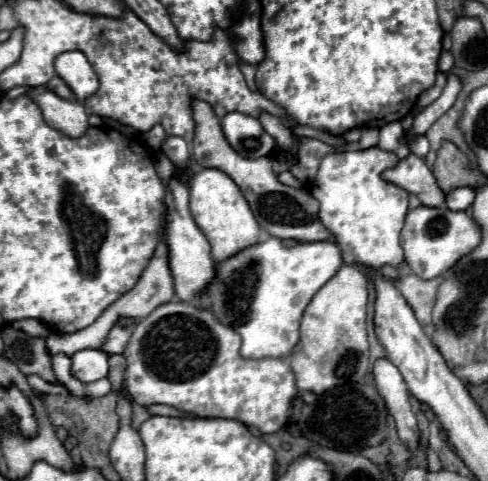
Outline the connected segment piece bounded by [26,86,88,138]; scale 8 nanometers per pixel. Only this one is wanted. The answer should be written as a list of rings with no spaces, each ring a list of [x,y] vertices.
[[[32,86],[26,96],[42,110],[44,122],[70,138],[78,138],[88,128],[88,116],[84,106],[76,100],[58,98],[48,86]]]

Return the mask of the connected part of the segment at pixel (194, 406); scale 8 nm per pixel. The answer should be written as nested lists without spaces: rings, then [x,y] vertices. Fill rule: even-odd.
[[[166,302],[152,310],[146,318],[138,320],[132,330],[132,338],[122,352],[126,358],[126,370],[122,376],[124,390],[140,406],[168,404],[194,416],[234,418],[246,426],[258,428],[262,434],[274,434],[286,428],[290,404],[298,396],[294,370],[290,370],[290,364],[280,358],[242,358],[240,346],[242,338],[238,338],[238,332],[230,330],[230,326],[222,326],[210,310],[198,310],[192,302]]]

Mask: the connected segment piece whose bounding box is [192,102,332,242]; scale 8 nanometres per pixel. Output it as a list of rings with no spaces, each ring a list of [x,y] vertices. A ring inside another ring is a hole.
[[[194,102],[194,120],[196,120],[196,136],[194,136],[194,164],[200,168],[218,168],[226,172],[238,186],[242,196],[248,200],[252,214],[256,216],[258,224],[274,238],[294,238],[298,242],[316,242],[316,240],[330,240],[330,232],[322,226],[318,220],[318,202],[308,190],[298,190],[282,184],[274,172],[270,158],[256,158],[248,160],[242,158],[238,152],[232,150],[232,146],[226,142],[220,120],[212,112],[212,108],[206,102]]]

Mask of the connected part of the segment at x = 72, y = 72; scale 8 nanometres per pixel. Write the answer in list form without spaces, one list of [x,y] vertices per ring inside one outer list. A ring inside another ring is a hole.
[[[78,50],[62,52],[56,58],[54,68],[56,68],[56,74],[72,88],[72,92],[80,102],[98,90],[98,78],[82,52]]]

